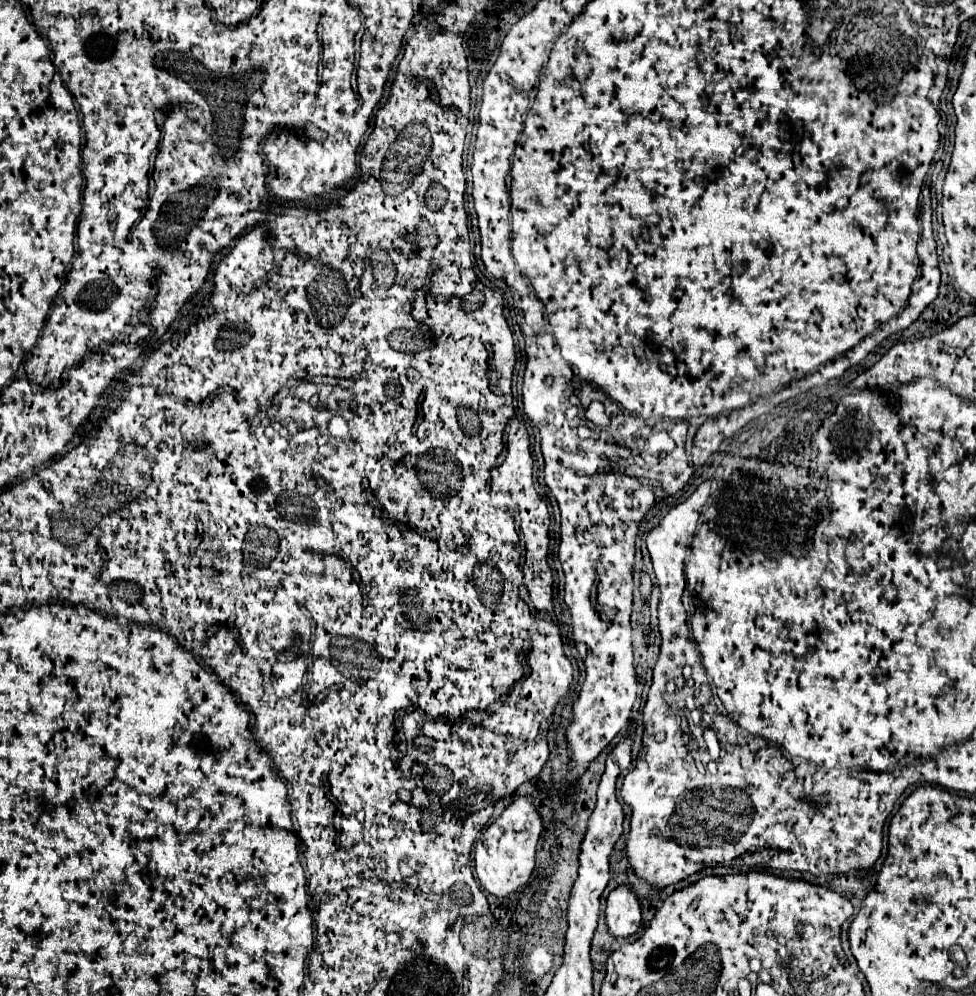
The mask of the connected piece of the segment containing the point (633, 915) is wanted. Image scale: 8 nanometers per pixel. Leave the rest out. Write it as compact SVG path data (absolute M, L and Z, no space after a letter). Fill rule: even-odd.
M622 885L608 895L606 901L606 925L612 937L630 937L638 931L642 921L640 903L632 887Z

